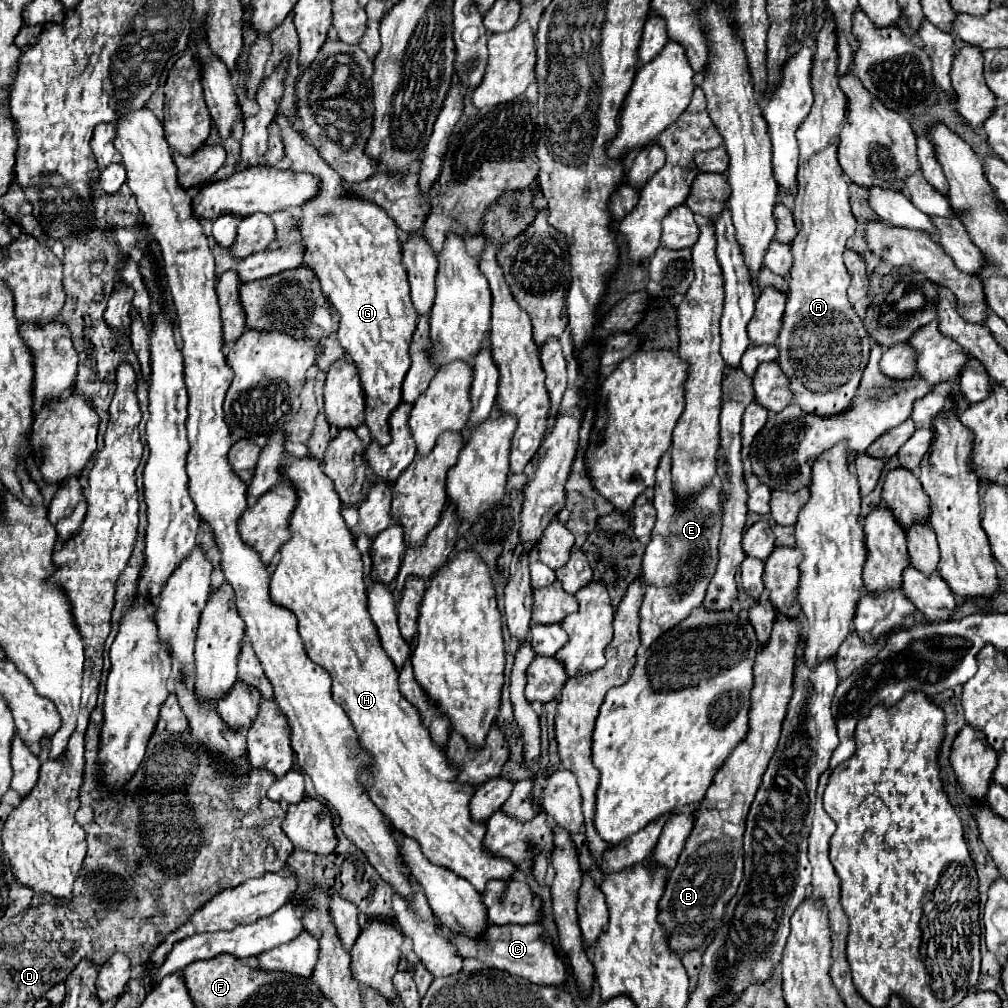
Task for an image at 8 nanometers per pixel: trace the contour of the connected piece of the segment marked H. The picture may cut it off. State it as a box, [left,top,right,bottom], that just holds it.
[271,454,517,940]

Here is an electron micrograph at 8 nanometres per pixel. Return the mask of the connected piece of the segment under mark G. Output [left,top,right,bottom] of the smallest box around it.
[275,116,419,446]

